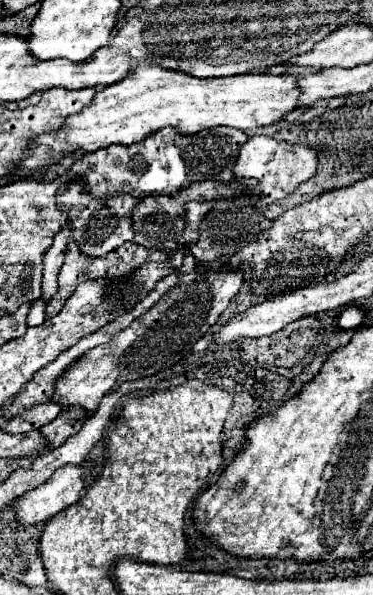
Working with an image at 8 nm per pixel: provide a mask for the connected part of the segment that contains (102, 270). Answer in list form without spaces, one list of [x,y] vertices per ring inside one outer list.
[[[70,243],[70,245],[68,245],[68,251],[66,251],[64,265],[62,265],[60,275],[58,275],[58,293],[52,297],[52,301],[50,301],[48,307],[46,307],[46,319],[48,319],[48,317],[54,317],[54,315],[62,309],[62,303],[76,291],[76,287],[78,287],[82,281],[88,281],[88,279],[116,279],[116,277],[124,277],[124,275],[132,273],[132,269],[138,269],[140,265],[144,265],[146,261],[162,261],[162,259],[168,259],[168,253],[150,251],[150,249],[146,249],[144,245],[138,245],[138,243],[124,243],[122,247],[118,247],[116,251],[108,253],[106,257],[88,259],[86,255],[80,255],[80,249],[76,247],[76,243]]]

